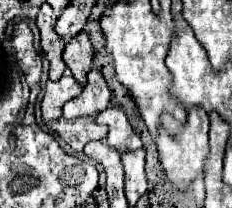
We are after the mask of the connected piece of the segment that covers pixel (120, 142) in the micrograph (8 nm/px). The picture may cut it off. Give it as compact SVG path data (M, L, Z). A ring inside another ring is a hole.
M107 108L107 110L103 110L103 114L99 114L95 118L95 122L109 126L107 144L111 148L119 150L121 154L141 148L141 138L135 134L135 130L131 128L127 116L119 108Z

